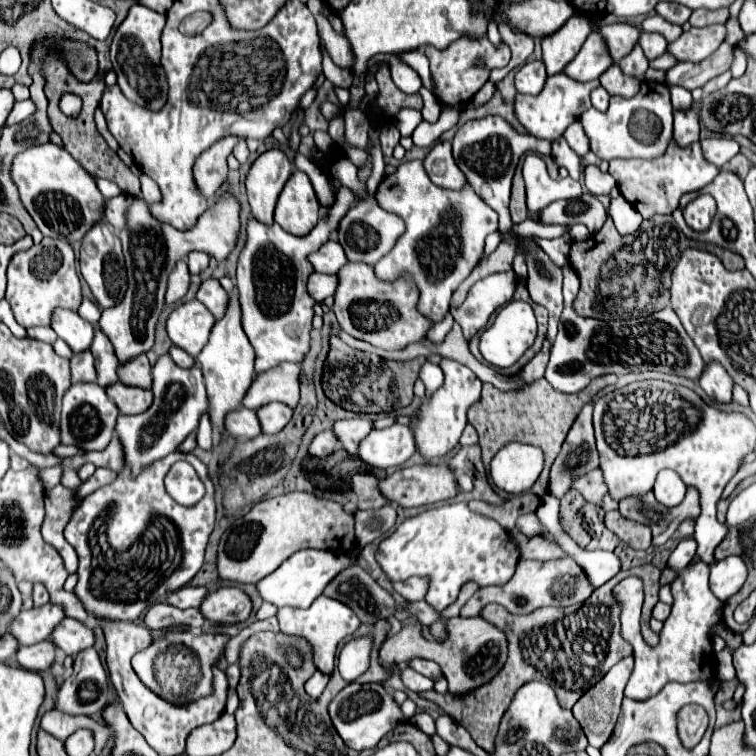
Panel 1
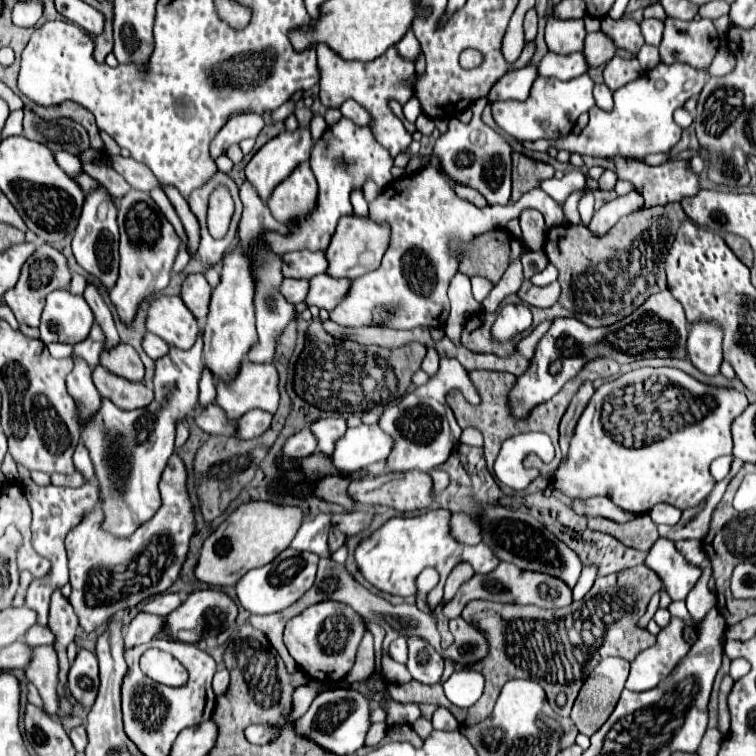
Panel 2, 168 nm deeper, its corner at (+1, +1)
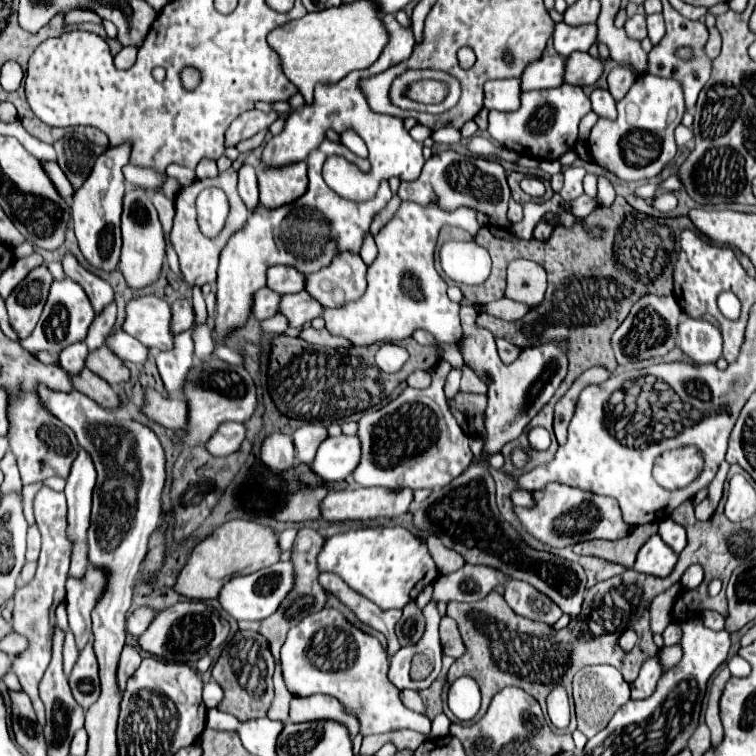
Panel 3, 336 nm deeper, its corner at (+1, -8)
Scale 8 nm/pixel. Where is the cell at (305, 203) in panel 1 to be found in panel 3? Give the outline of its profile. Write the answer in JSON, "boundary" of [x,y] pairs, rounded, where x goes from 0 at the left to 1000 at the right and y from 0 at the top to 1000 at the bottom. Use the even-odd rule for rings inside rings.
{"boundary":[[[389,216],[389,221],[357,224],[349,221],[341,229],[344,245],[344,271],[352,276],[365,276],[378,269],[389,269],[407,250],[405,216]]]}

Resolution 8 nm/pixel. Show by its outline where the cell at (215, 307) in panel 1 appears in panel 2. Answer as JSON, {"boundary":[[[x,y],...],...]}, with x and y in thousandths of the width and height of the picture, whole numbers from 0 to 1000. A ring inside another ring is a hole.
{"boundary":[[[249,362],[246,365],[246,370],[241,376],[238,394],[241,394],[241,399],[246,399],[249,410],[257,415],[257,421],[265,429],[272,426],[278,392],[280,392],[280,381],[278,381],[278,376],[272,373],[272,368],[267,362]]]}

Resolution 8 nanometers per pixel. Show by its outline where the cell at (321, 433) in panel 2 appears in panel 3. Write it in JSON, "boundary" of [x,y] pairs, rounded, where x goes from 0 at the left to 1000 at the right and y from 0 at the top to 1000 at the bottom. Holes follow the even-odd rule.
{"boundary":[[[419,557],[407,558],[389,570],[386,581],[392,589],[392,602],[399,612],[413,612],[426,581],[434,578],[434,567]]]}

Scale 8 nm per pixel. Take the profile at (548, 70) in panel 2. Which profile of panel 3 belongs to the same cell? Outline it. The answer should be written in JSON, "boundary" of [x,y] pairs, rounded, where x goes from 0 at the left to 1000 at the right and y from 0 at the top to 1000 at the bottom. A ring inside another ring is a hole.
{"boundary":[[[741,73],[717,75],[690,97],[690,120],[701,118],[730,118],[746,110],[749,81]]]}

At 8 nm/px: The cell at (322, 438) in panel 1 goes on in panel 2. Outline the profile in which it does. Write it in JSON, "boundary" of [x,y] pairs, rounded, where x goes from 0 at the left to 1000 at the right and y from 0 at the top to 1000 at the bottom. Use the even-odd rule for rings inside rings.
{"boundary":[[[402,566],[402,569],[386,574],[378,582],[378,587],[373,590],[373,598],[378,603],[384,603],[384,606],[399,608],[399,606],[410,603],[413,598],[418,598],[418,579],[415,579],[415,574],[407,566]]]}

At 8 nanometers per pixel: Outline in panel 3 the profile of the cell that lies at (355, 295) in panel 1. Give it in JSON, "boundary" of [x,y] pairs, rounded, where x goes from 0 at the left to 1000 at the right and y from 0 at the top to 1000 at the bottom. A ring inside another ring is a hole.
{"boundary":[[[397,385],[389,390],[373,390],[373,417],[381,419],[384,433],[399,433],[402,427],[423,419],[429,414],[429,406],[407,390],[407,385]]]}

